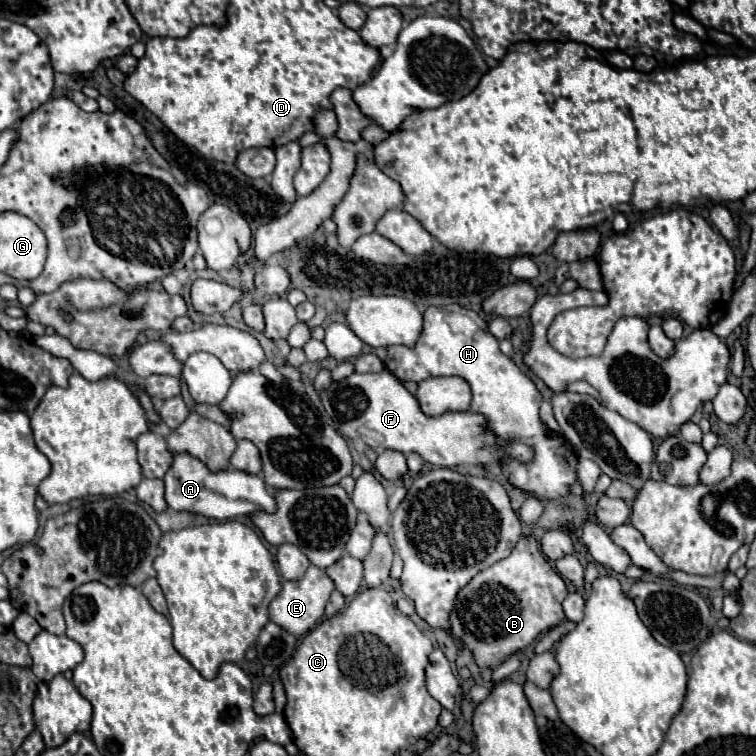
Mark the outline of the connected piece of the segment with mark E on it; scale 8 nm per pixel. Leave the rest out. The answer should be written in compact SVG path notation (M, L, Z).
M309 566L303 578L283 582L281 592L269 604L269 620L275 622L277 626L281 626L283 630L287 630L295 636L301 636L301 634L309 632L321 620L321 616L325 612L325 604L333 590L335 590L333 580L325 574L325 570L321 570L317 566Z

